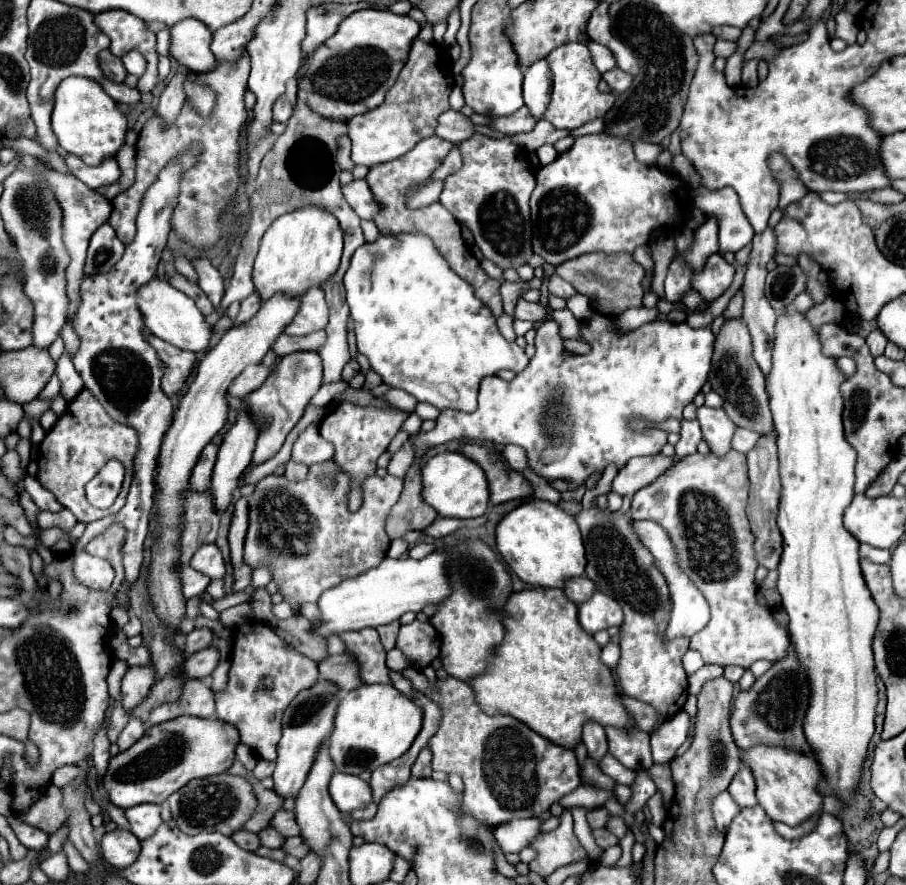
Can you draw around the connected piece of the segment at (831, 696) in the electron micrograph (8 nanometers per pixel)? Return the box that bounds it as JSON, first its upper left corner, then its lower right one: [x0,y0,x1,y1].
[767,311,879,801]

